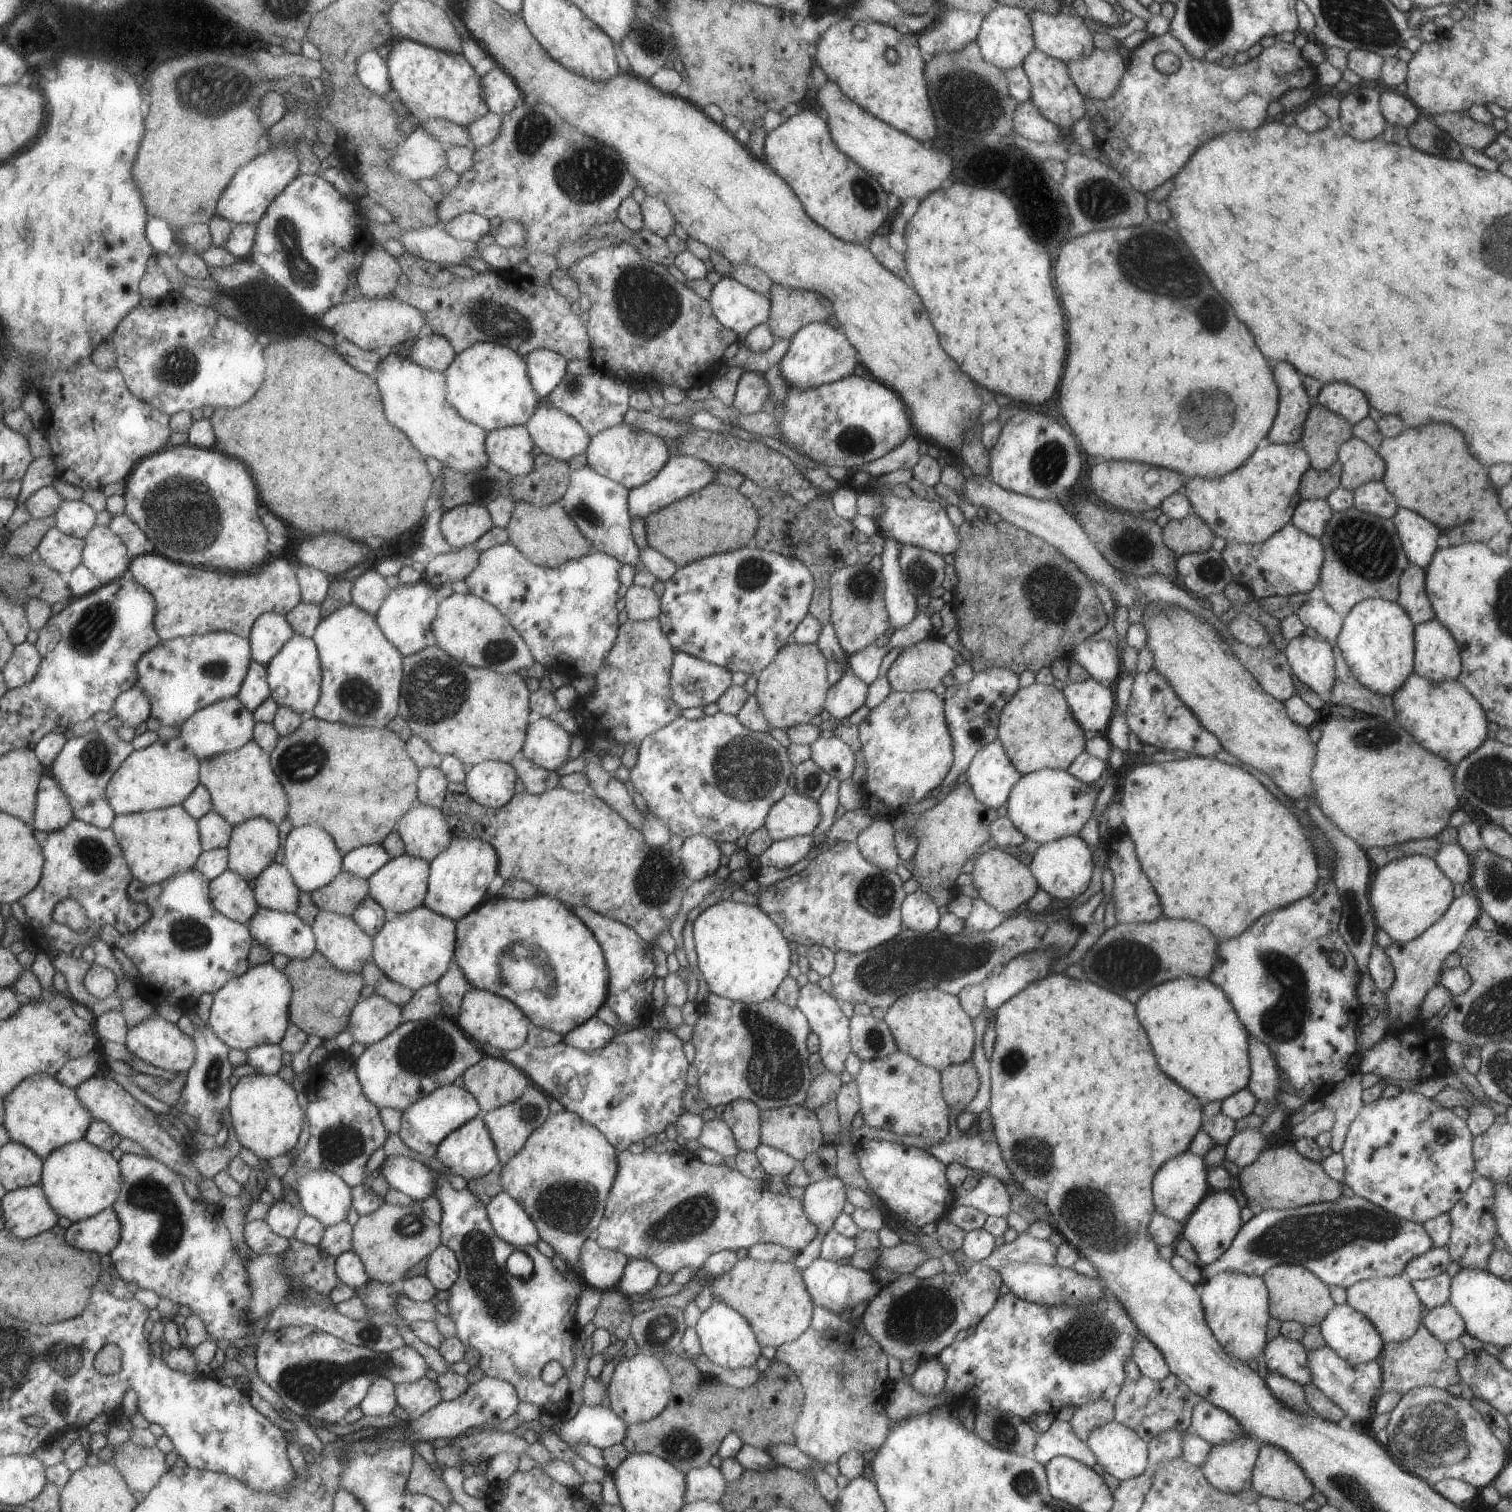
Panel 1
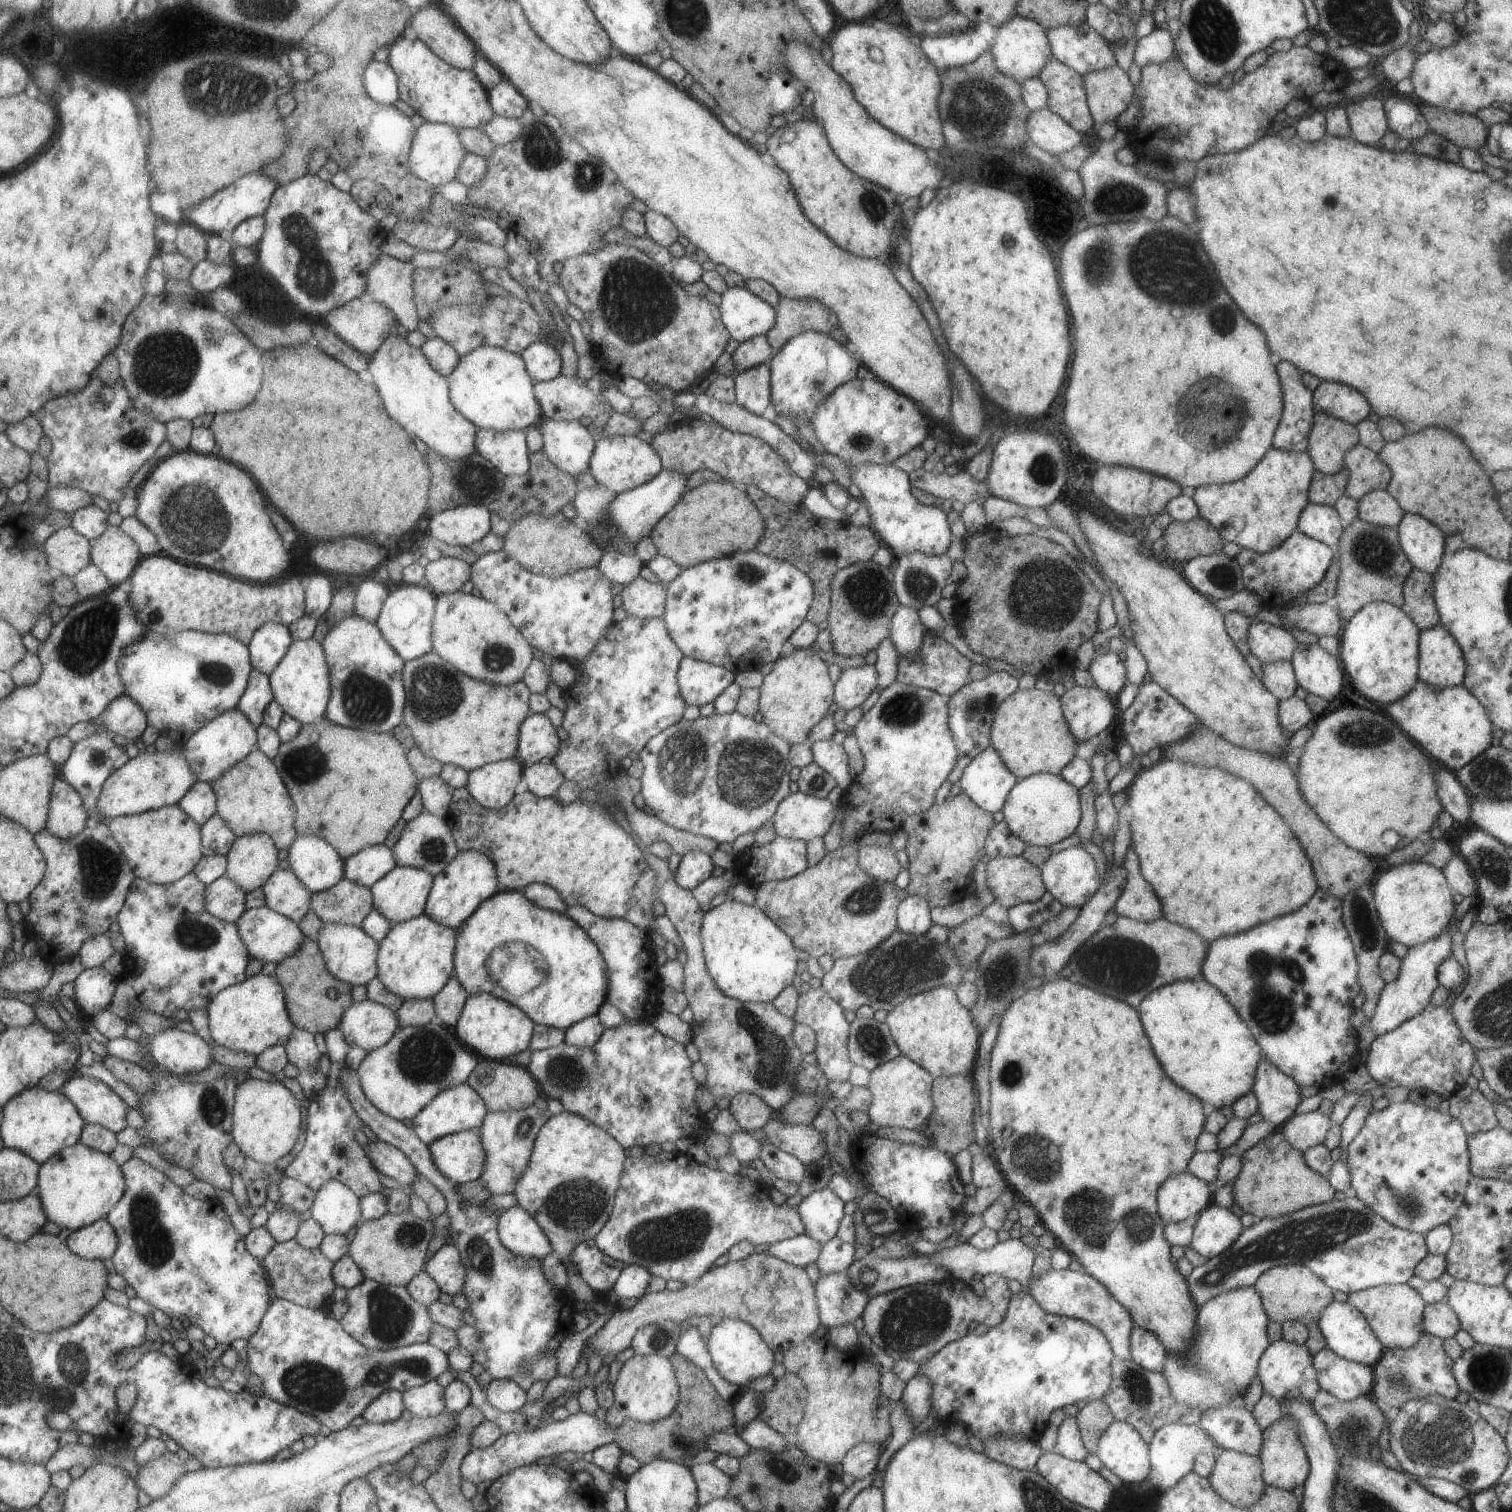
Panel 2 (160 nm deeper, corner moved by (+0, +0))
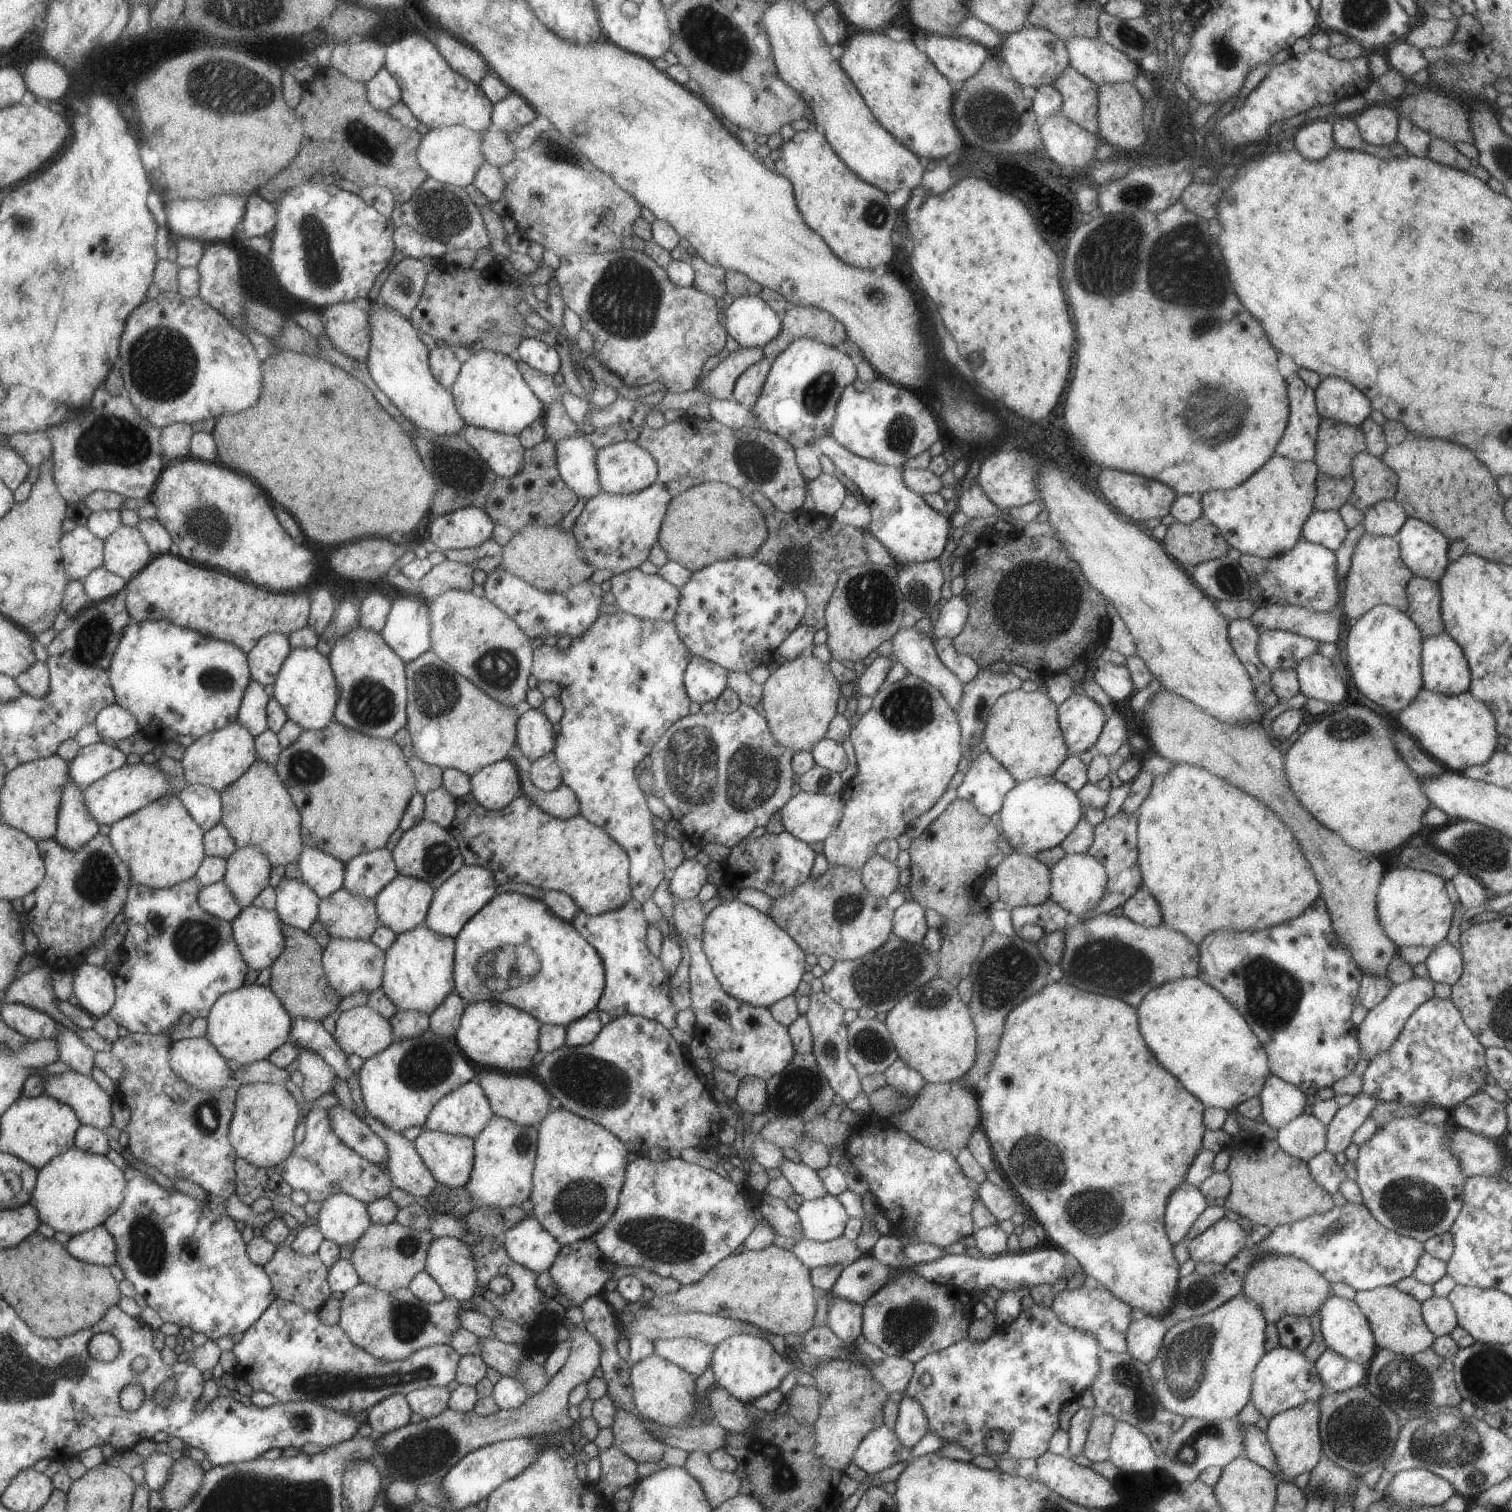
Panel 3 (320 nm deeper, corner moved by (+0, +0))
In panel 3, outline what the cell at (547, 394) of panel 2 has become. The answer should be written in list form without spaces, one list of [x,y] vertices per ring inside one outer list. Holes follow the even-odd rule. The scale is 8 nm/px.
[[[517,352],[511,354],[510,357],[515,361],[517,370],[527,383],[527,386],[529,386],[533,394],[544,404],[545,409],[555,400],[561,402],[563,388],[556,388],[555,384],[553,384],[553,380],[551,380],[551,376],[526,365],[525,362],[518,357]]]

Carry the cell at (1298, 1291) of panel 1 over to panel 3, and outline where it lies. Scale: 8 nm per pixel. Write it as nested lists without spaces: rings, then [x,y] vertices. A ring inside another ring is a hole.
[[[1265,1255],[1246,1270],[1240,1294],[1259,1308],[1266,1323],[1274,1323],[1283,1315],[1310,1317],[1331,1296],[1329,1284],[1322,1274],[1294,1256]]]

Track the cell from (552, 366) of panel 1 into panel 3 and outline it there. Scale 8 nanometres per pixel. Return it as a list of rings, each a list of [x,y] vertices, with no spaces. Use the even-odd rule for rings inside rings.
[[[533,337],[522,338],[516,346],[518,357],[531,368],[551,376],[559,370],[559,356],[555,348]]]

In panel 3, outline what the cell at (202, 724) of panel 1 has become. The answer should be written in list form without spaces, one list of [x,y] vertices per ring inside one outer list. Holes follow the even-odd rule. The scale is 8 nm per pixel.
[[[237,722],[200,736],[184,748],[180,760],[187,784],[203,785],[219,792],[235,782],[256,759],[254,738]]]

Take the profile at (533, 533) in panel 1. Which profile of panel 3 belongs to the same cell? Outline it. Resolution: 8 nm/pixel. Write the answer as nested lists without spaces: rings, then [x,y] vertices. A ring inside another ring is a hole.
[[[524,526],[501,548],[501,568],[519,577],[537,590],[562,593],[569,587],[589,580],[596,569],[582,558],[578,544],[570,531],[555,527]]]

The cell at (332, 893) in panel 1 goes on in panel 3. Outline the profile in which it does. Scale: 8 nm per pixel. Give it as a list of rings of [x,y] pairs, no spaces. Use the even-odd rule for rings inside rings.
[[[343,888],[336,890],[329,896],[319,899],[318,921],[330,937],[364,941],[369,940],[371,933],[378,925],[374,901],[366,899],[365,897],[349,894],[349,892]]]

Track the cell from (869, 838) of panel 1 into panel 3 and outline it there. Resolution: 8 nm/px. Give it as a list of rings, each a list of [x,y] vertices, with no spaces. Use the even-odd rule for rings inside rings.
[[[871,855],[860,869],[861,884],[876,897],[886,898],[898,887],[898,867],[879,855]]]

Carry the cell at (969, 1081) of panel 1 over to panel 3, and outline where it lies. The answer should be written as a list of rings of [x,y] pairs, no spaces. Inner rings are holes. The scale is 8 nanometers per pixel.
[[[958,1080],[925,1083],[908,1109],[892,1114],[886,1121],[925,1146],[956,1154],[966,1146],[972,1130],[980,1124],[978,1097],[975,1091],[959,1086]]]

